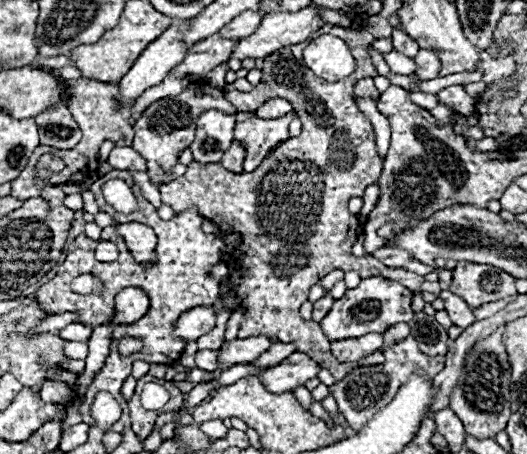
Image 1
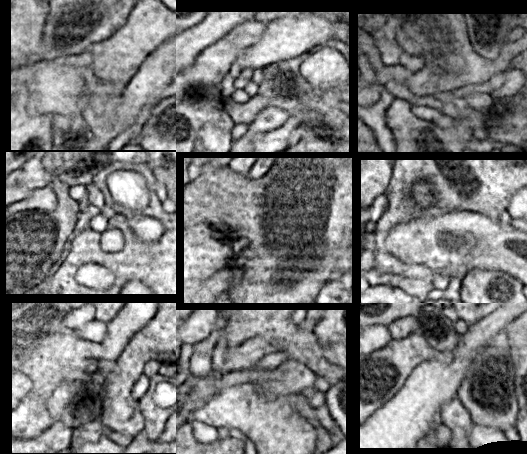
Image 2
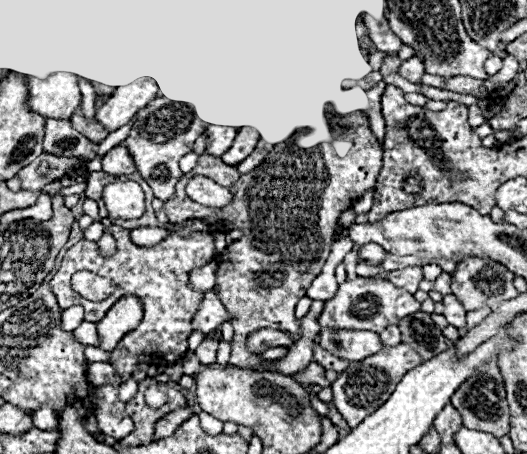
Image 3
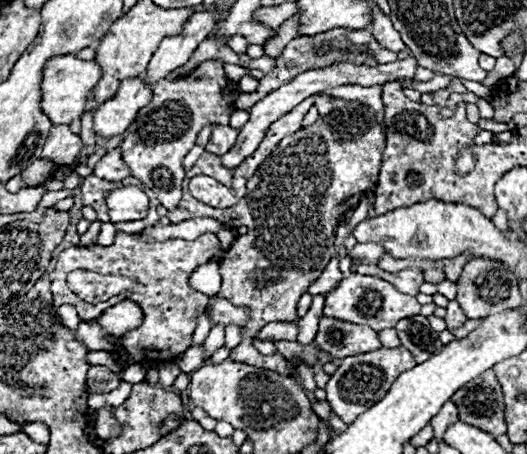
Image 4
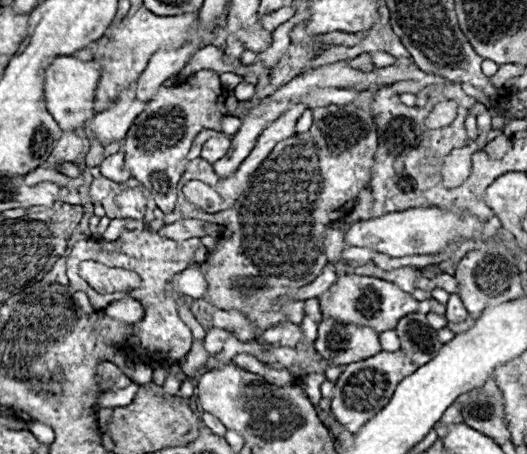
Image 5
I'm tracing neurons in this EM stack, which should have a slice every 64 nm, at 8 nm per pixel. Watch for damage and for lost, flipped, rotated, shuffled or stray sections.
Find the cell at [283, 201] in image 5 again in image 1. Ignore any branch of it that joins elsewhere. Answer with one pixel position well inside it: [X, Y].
[293, 213]

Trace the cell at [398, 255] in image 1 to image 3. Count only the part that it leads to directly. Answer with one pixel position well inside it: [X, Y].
[371, 253]

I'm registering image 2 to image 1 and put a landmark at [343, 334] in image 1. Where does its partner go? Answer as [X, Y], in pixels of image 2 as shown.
[337, 341]

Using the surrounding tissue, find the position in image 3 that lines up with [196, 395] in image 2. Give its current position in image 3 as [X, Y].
[202, 388]

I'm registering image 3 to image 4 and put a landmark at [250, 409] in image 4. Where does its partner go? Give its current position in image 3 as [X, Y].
[256, 412]

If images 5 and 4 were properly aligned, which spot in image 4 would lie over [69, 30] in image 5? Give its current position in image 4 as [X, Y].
[77, 28]

